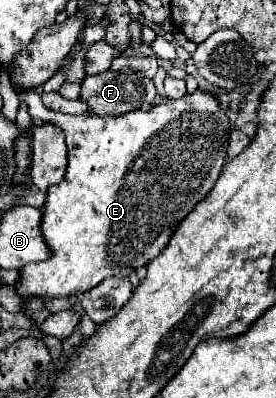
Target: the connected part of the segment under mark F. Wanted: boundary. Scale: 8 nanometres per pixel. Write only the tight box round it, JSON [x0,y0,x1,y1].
[81,67,157,115]

